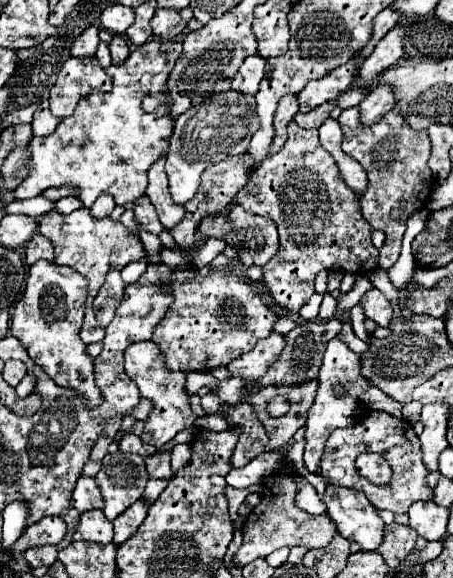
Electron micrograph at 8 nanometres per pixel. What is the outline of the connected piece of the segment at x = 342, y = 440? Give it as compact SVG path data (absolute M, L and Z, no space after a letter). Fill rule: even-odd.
M380 410L370 412L370 416L362 422L358 422L358 426L334 430L330 434L326 448L324 448L324 456L320 460L320 474L330 484L362 490L378 510L390 510L394 514L406 514L410 504L420 502L420 500L426 502L426 500L434 498L434 490L426 484L428 468L422 462L420 440L412 432L412 424L402 420L402 418L396 418L392 414L380 412ZM360 452L378 452L392 466L392 480L386 486L372 484L358 474L354 460Z

